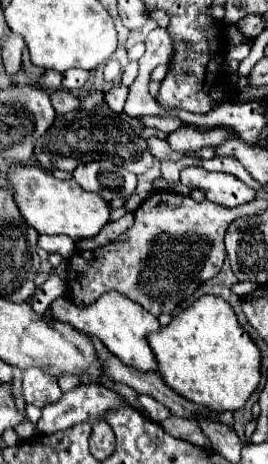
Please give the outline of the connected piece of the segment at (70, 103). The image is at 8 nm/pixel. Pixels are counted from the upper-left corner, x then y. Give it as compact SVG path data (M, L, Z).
M53 91L51 93L51 103L53 103L53 109L55 109L57 117L59 117L63 113L71 113L79 105L79 99L73 97L67 91Z

